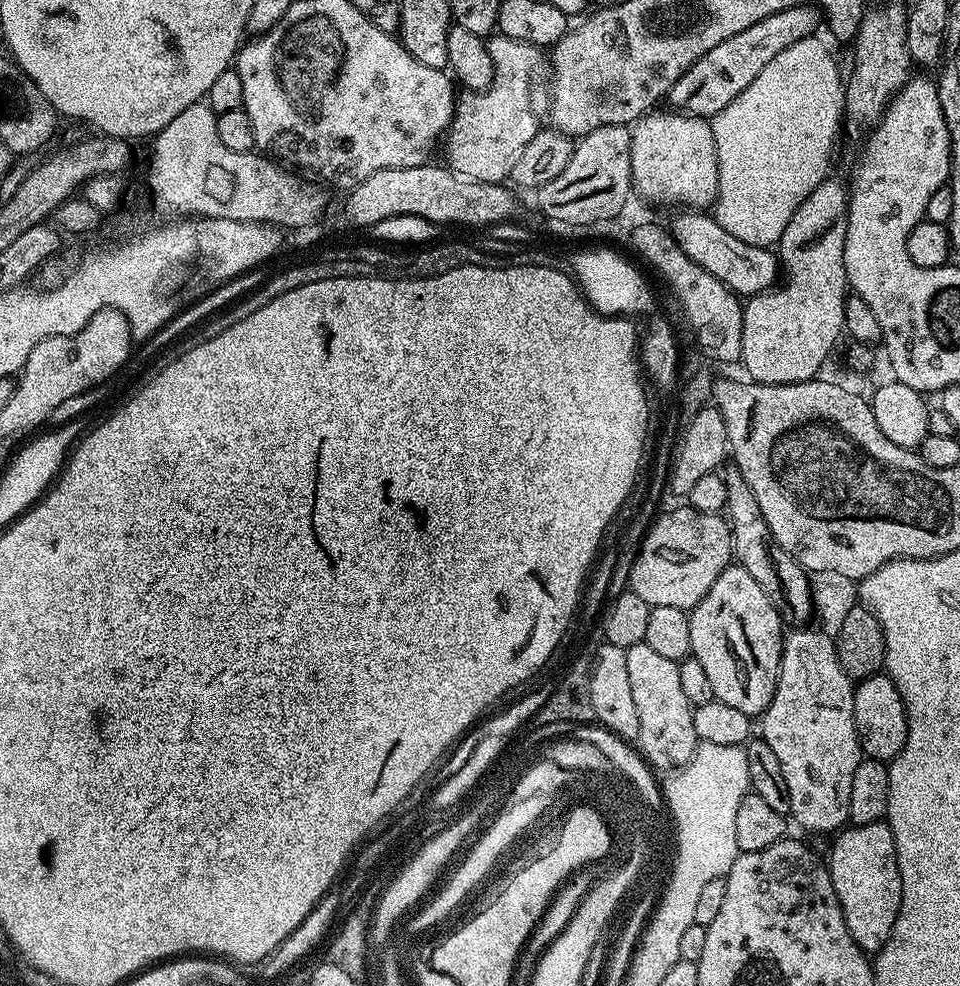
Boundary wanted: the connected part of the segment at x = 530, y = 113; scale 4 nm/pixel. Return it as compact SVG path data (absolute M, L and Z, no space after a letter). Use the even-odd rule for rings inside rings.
M499 34L493 35L487 41L487 46L490 58L494 62L494 78L488 88L459 97L456 113L452 116L452 124L446 133L446 164L457 176L465 180L476 180L479 184L498 184L511 177L518 154L522 154L526 142L530 142L530 138L534 138L538 130L536 112L532 109L532 75L539 70L543 60L545 63L546 56L541 49L535 48L532 44L511 40Z

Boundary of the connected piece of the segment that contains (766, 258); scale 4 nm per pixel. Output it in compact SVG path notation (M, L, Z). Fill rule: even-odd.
M685 209L680 215L678 246L687 257L708 270L728 289L742 298L751 298L775 287L780 267L779 257L769 248L754 246L727 233L716 218L702 210Z

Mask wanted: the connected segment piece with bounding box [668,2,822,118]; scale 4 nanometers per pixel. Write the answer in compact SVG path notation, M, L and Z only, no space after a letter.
M808 2L790 6L790 10L778 10L776 14L762 18L704 54L671 88L669 105L687 115L714 118L762 72L775 55L786 50L786 46L794 46L794 42L802 42L802 38L813 35L817 31L815 28L821 27L821 24L819 7Z

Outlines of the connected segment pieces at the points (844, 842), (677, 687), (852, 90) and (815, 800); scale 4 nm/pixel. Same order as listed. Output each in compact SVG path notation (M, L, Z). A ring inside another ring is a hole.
M881 822L845 827L836 838L826 863L846 918L846 930L865 954L879 953L894 930L898 906L902 906L902 874L898 874L894 834L888 823Z
M644 643L630 646L626 654L626 667L630 677L630 691L634 707L638 710L639 751L653 769L679 770L690 762L696 753L696 731L694 730L693 705L682 690L678 674L679 663L663 654L657 654Z
M884 4L881 8L869 7L865 11L859 30L856 31L852 52L852 77L847 77L844 84L844 114L842 117L842 132L857 142L863 141L868 133L876 127L878 121L884 117L884 111L888 108L896 95L904 89L914 72L914 63L907 50L907 7L900 4Z
M800 626L785 635L774 698L762 713L758 732L782 766L786 790L790 790L791 819L796 819L808 832L835 833L849 823L850 785L854 783L854 770L858 770L862 759L860 739L854 726L856 690L854 681L838 662L835 639L812 627Z

